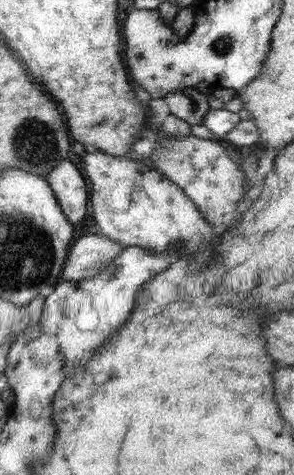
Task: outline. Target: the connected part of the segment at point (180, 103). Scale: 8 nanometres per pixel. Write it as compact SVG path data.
M196 88L168 93L164 99L169 105L170 113L190 125L202 125L204 116L211 110L207 102L208 96Z

